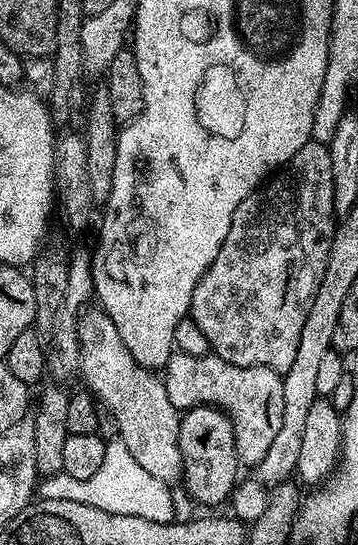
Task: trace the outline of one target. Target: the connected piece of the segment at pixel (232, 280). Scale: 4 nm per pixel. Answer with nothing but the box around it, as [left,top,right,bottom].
[190,141,337,373]

